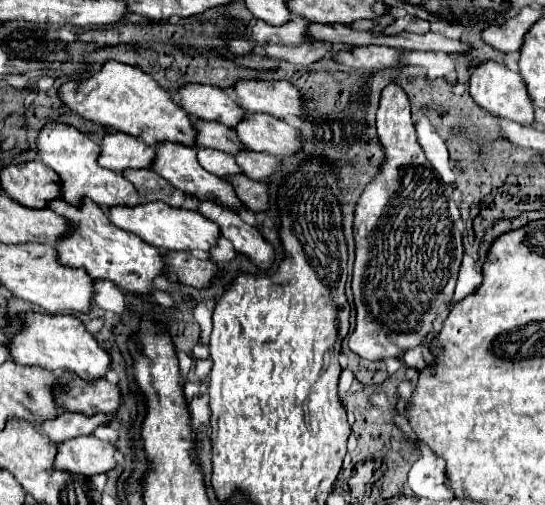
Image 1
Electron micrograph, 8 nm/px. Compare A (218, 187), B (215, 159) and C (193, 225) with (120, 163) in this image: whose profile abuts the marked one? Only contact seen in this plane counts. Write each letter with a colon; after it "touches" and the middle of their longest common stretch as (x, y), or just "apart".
A: touches (153, 157)
B: apart
C: apart

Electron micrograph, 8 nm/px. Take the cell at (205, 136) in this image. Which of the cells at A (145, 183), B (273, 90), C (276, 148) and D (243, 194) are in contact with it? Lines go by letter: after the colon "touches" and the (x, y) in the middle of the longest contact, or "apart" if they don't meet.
A: apart
B: apart
C: touches (238, 138)
D: apart

